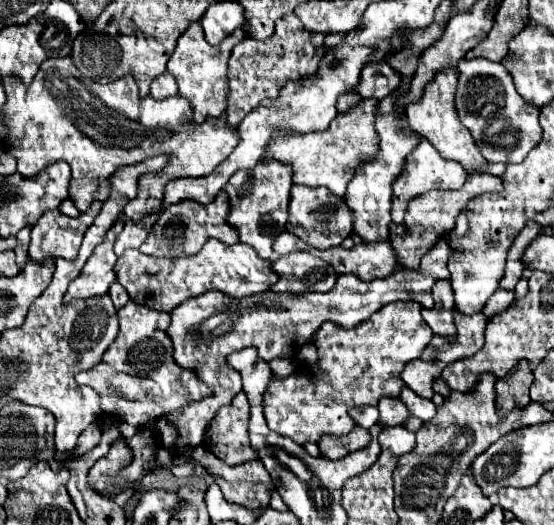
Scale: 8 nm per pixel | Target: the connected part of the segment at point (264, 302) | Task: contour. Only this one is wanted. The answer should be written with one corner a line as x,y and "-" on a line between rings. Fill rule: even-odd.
441,240
435,244
435,248
431,248
431,252
427,252
427,256
423,256
421,266
417,270
397,268
391,276
381,280
371,280
371,284
363,284
363,280
355,280
355,276
339,276
335,288
331,288
325,294
307,292
303,296
291,296
291,294
263,292
263,294
245,296
231,304
231,298
223,296
221,292
205,292
203,296
185,300
179,308
175,308
175,312
171,312
171,324
167,328
167,336
173,342
173,358
181,368
193,370
207,386
215,386
215,388
211,398
189,404
181,410
175,410
155,420
163,446
173,456
183,456
187,448
201,446
203,442
201,434
205,434
207,424
211,422
217,408
221,408
223,404
231,404
231,398
241,390
239,372
227,364
227,356
231,352
253,346
257,350
257,356
265,362
271,362
273,358
295,360
293,352
309,344
311,336
317,332
317,328
323,322
331,318
333,312
339,312
339,326
353,328
355,324
361,324
363,320
367,320
367,316
371,316
373,312
377,312
379,308
391,302
419,300
425,308
433,308
431,288
437,280
449,278
447,272
449,252
451,248
447,240
-
175,432
181,432
183,436
187,432
187,438
177,438

